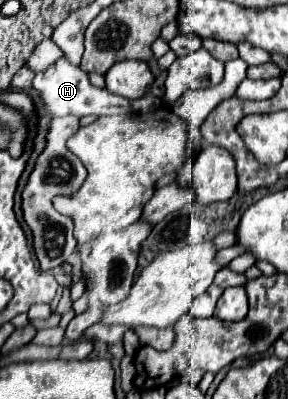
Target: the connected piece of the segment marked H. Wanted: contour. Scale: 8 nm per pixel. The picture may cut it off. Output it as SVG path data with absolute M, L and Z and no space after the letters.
M59 58L57 62L53 62L53 66L49 66L43 72L37 72L35 80L33 80L33 88L41 94L47 110L53 116L87 116L87 114L95 114L95 116L115 116L115 114L129 114L131 112L131 102L127 98L115 96L107 90L99 90L89 82L87 72L83 72L79 66L73 66L67 58Z

